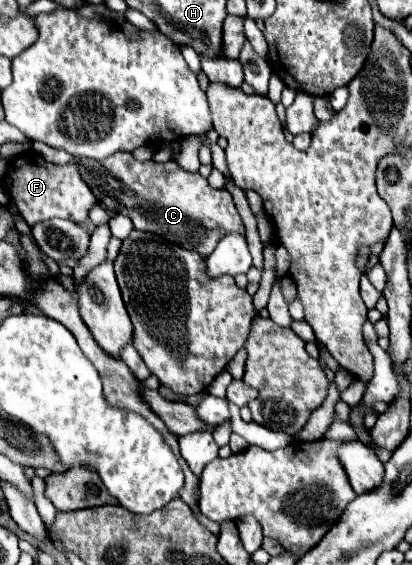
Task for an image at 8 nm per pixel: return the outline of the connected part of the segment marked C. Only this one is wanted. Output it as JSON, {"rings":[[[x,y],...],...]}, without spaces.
{"rings":[[[33,142],[33,148],[53,164],[79,164],[85,184],[91,188],[99,204],[111,212],[131,218],[137,230],[165,236],[181,248],[195,250],[199,256],[209,256],[227,232],[243,234],[241,216],[227,190],[217,190],[207,184],[199,172],[187,172],[177,162],[157,164],[137,162],[131,152],[117,152],[105,160],[73,158],[65,150],[49,148],[43,142]]]}

